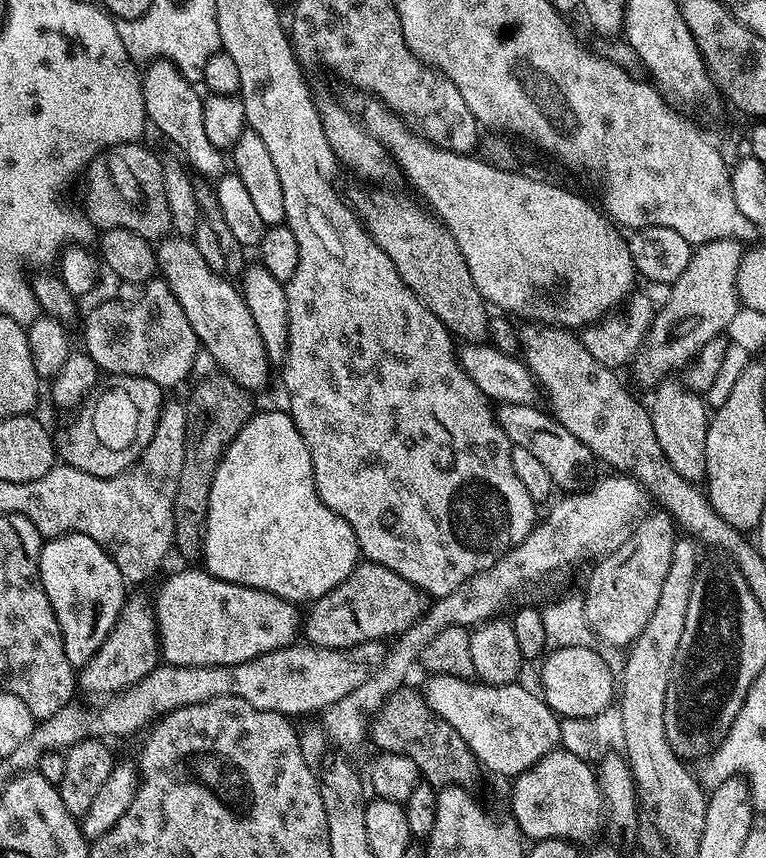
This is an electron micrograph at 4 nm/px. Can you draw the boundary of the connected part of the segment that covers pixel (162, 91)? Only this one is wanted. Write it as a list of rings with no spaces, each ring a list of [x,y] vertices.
[[[163,58],[149,63],[143,69],[142,87],[145,117],[150,121],[151,127],[153,124],[166,139],[173,140],[180,147],[179,155],[186,161],[187,167],[197,177],[200,175],[200,178],[219,178],[225,175],[225,153],[215,148],[206,134],[206,125],[202,122],[204,100],[195,92],[194,84],[179,72],[175,64]]]

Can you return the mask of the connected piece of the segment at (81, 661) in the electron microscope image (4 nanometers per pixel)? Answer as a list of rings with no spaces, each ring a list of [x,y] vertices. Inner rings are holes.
[[[67,532],[65,536],[54,536],[43,541],[40,549],[40,581],[44,587],[46,598],[50,598],[50,606],[58,618],[58,626],[62,630],[62,646],[66,650],[66,658],[72,667],[79,670],[94,656],[98,646],[102,644],[120,617],[120,611],[126,599],[126,581],[118,566],[108,556],[108,551],[94,538],[77,532]]]

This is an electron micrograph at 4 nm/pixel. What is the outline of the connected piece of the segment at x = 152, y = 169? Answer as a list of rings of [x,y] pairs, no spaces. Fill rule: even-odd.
[[[140,142],[116,144],[104,149],[89,162],[82,176],[82,211],[88,217],[89,224],[97,229],[125,228],[134,230],[134,234],[149,242],[156,242],[171,231],[172,219],[162,183],[163,161],[142,145]]]

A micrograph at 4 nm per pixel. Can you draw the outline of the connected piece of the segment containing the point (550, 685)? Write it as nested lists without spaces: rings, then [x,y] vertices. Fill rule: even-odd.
[[[570,646],[569,648],[552,648],[543,657],[540,668],[540,688],[542,699],[560,718],[570,720],[591,720],[599,712],[607,710],[614,700],[614,676],[608,664],[595,652],[595,647]]]

